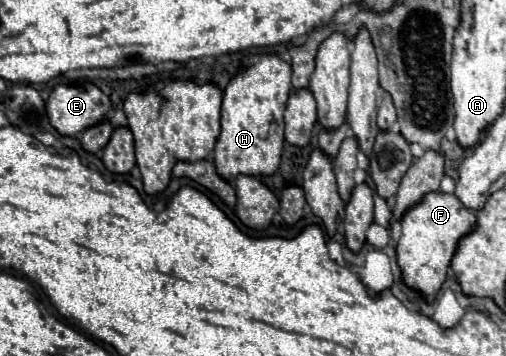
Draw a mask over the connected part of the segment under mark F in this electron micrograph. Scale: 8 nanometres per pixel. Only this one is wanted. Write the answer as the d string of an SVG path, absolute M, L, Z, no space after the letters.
M429 192L401 218L401 238L397 242L397 262L407 286L419 290L427 302L433 302L445 282L449 262L455 254L459 238L475 226L475 210L461 206L455 194Z

